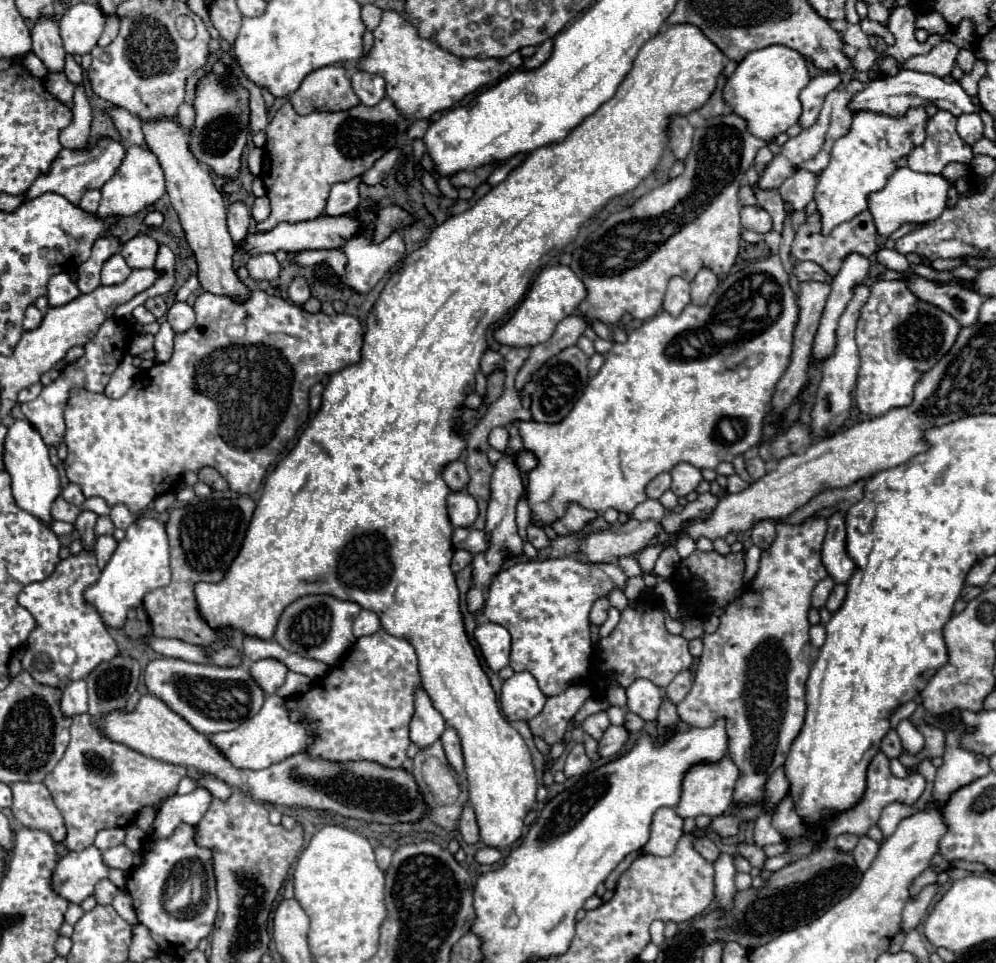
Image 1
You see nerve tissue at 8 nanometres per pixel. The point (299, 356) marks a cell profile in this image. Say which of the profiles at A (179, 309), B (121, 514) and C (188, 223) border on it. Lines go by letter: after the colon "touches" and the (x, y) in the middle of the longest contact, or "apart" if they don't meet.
A: touches (192, 325)
B: touches (127, 508)
C: touches (224, 294)

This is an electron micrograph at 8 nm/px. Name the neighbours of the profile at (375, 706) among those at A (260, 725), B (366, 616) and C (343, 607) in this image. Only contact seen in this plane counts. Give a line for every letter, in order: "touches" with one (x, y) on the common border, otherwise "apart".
A: touches (298, 721)
B: touches (369, 635)
C: touches (345, 656)

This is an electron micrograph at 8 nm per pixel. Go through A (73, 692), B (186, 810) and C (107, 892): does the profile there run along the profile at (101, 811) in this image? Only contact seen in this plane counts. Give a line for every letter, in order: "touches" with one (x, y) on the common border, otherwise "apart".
A: touches (78, 714)
B: touches (167, 798)
C: apart

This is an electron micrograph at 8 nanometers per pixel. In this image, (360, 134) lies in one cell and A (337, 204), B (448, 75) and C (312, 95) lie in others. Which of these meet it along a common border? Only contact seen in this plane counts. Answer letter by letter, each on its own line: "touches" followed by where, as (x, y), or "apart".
A: touches (336, 183)
B: touches (398, 109)
C: touches (320, 110)

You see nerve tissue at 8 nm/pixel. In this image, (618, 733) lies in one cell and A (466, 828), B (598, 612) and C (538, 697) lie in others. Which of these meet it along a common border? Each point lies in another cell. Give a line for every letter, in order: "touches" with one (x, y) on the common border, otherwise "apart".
A: apart
B: apart
C: apart

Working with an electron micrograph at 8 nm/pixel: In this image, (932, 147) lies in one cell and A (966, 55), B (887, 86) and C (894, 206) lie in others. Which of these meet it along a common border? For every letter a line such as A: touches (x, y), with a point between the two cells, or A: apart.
A: apart
B: touches (948, 111)
C: touches (920, 171)

